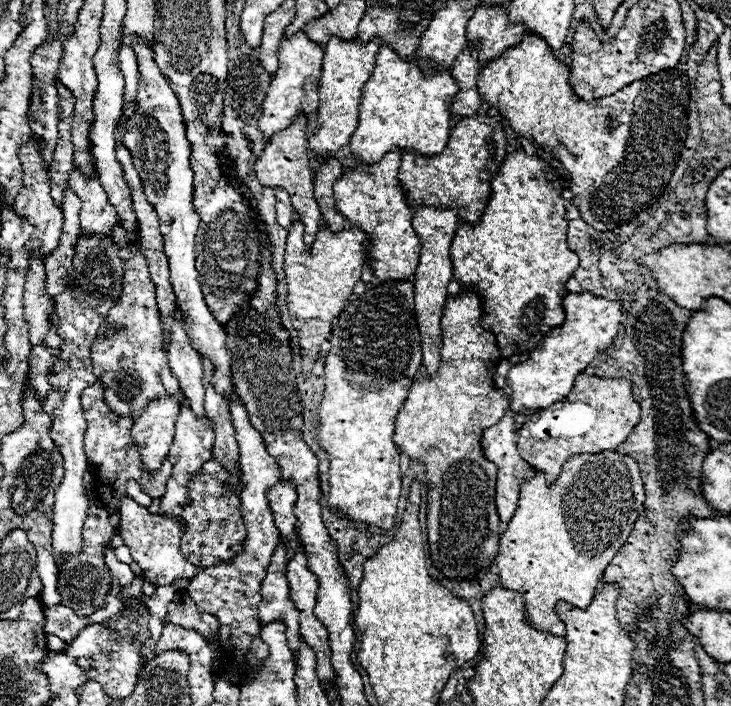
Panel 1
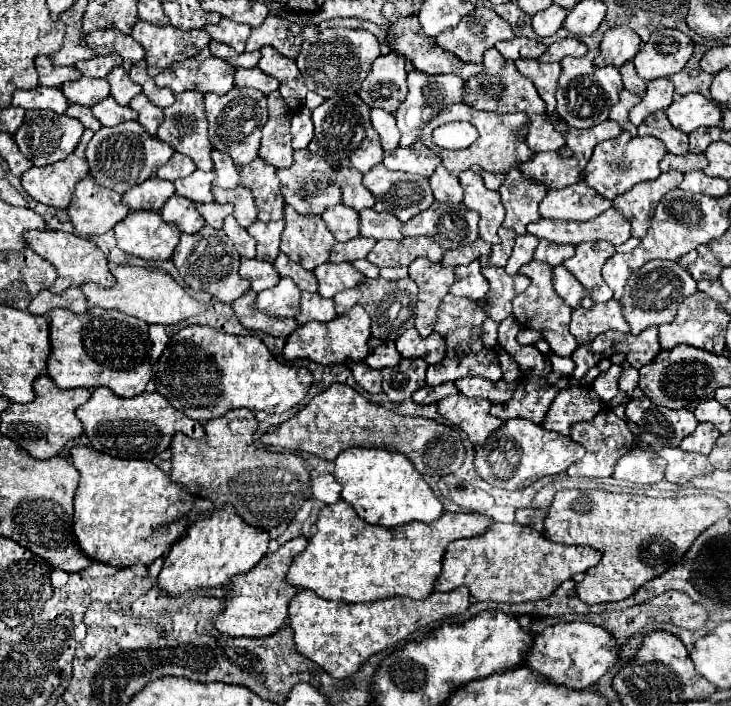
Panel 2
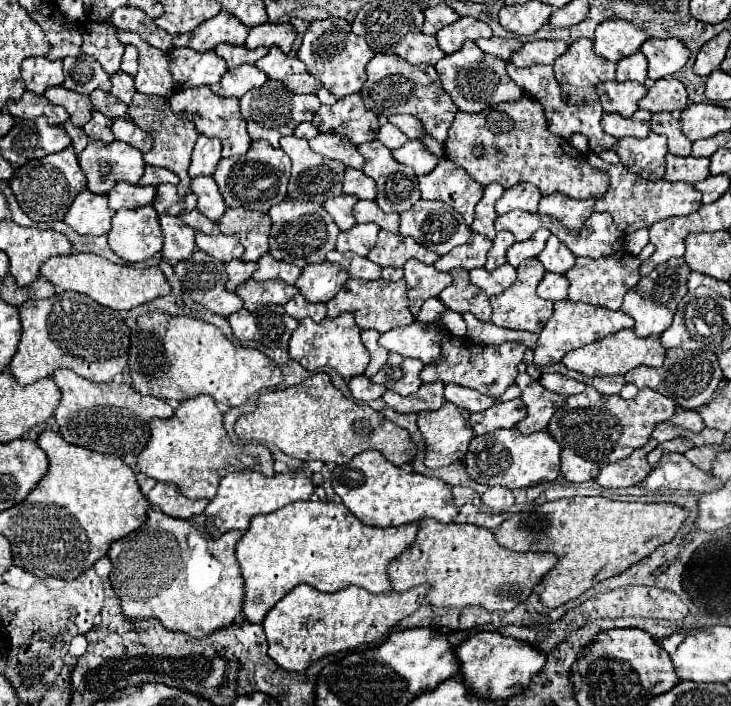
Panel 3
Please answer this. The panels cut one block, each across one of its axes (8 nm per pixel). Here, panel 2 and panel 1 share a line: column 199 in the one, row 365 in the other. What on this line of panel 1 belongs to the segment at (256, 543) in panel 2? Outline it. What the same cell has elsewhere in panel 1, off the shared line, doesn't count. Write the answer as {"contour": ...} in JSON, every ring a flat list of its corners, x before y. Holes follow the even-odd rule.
{"contour":[[588,290,568,292,564,298,566,320,560,328,552,330,540,346,530,352,528,360,516,364,508,372,508,386,512,388,510,408,520,410,542,410,554,402,560,402,568,396,574,386,574,378,584,372,584,368,600,356,618,336,618,326,622,318,622,300,608,300,596,296]]}

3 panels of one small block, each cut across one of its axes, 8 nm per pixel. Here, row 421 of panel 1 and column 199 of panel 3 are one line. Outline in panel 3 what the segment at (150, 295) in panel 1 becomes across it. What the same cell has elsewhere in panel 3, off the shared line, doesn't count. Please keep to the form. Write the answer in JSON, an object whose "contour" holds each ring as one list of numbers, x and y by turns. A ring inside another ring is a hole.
{"contour":[[136,92,134,100,132,100,132,104,128,108,130,108,132,122,136,126,140,126,142,130,150,132,150,136,154,140,152,150,144,154,144,162,152,164,152,166,166,166,168,170,178,174,178,178,180,178,178,194,180,196,190,194,190,176,188,176,190,154,192,154,194,144,196,144,196,140,200,136,200,132,196,130,196,124,188,116,174,112,170,108,170,104,168,104,168,98,154,96,154,94,140,94,140,92]]}

